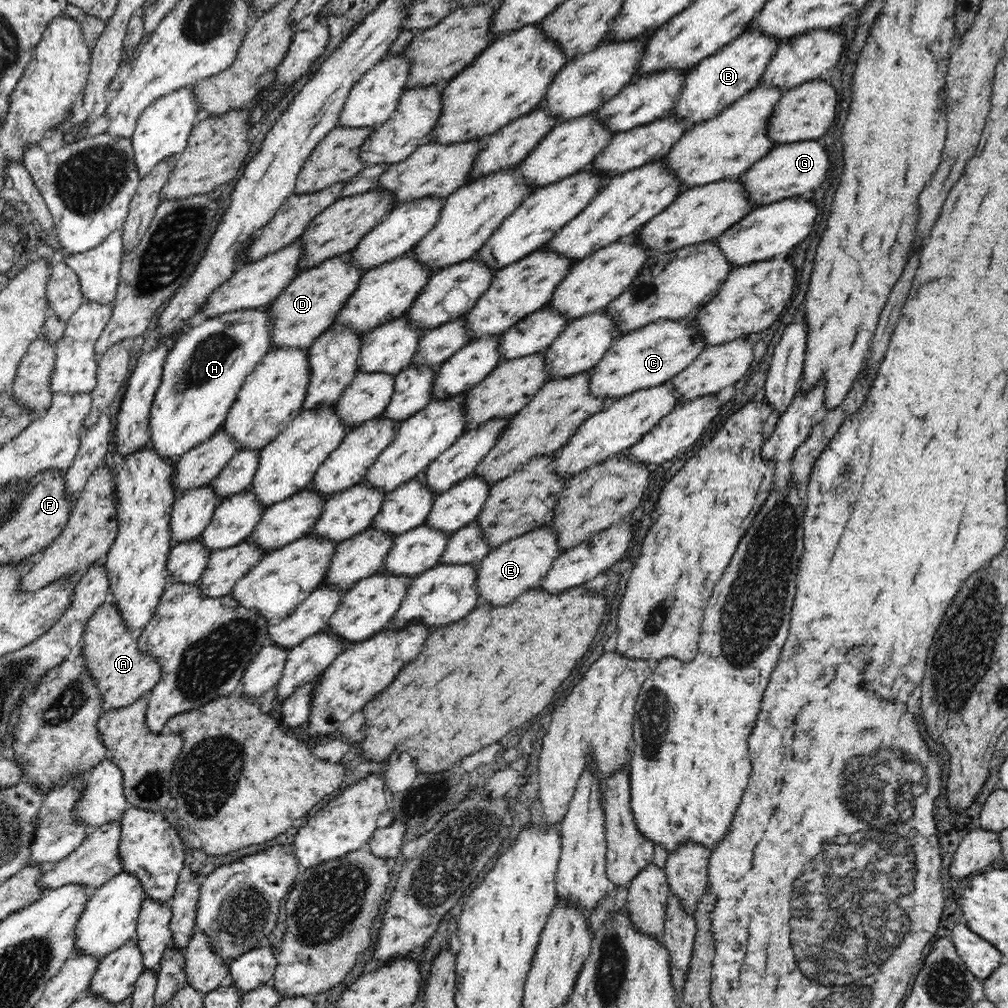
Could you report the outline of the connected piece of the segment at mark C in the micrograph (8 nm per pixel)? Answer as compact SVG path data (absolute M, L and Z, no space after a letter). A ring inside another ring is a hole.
M696 314L684 319L651 322L622 334L608 348L602 361L593 369L591 392L594 395L604 395L612 401L644 388L670 382L674 376L688 368L706 348L706 339L704 335L700 335L700 329L696 325Z

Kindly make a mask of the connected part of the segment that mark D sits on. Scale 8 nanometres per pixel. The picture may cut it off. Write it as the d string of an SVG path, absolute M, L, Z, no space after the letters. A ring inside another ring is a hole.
M336 255L324 260L316 266L301 270L298 276L284 288L284 292L268 307L274 315L274 328L272 328L272 346L274 348L288 347L308 349L314 341L335 322L338 312L344 308L356 288L364 269L354 263L354 255Z

